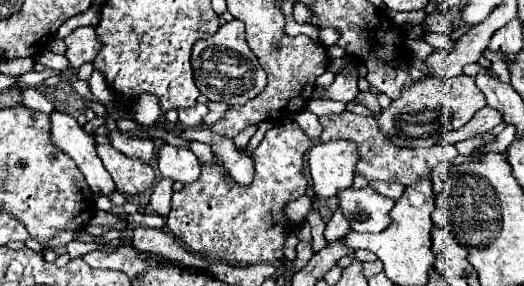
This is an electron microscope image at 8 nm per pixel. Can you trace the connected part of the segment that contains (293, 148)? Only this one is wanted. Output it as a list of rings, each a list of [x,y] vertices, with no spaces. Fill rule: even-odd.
[[[296,121],[276,125],[266,131],[262,143],[254,149],[254,181],[250,187],[238,183],[228,185],[222,179],[226,171],[222,163],[202,163],[200,179],[184,185],[172,195],[172,211],[168,213],[168,229],[192,253],[208,261],[224,261],[228,265],[272,263],[282,259],[284,239],[290,233],[290,221],[284,215],[284,205],[306,193],[306,177],[302,171],[304,153],[312,141],[304,135]]]

